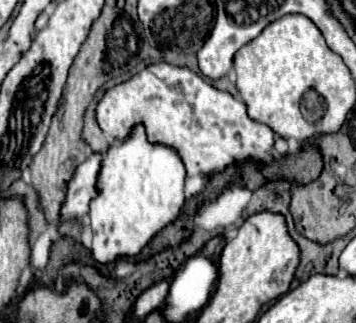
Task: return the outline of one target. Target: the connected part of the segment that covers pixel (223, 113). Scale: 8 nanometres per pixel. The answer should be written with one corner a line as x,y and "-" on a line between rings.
153,63
129,81
105,91
95,109
97,123
105,137
123,141
129,129
141,121
153,143
173,147
191,173
217,173
231,163
247,159
269,163
272,160
273,131
247,115
247,105
231,93
215,89
187,67

